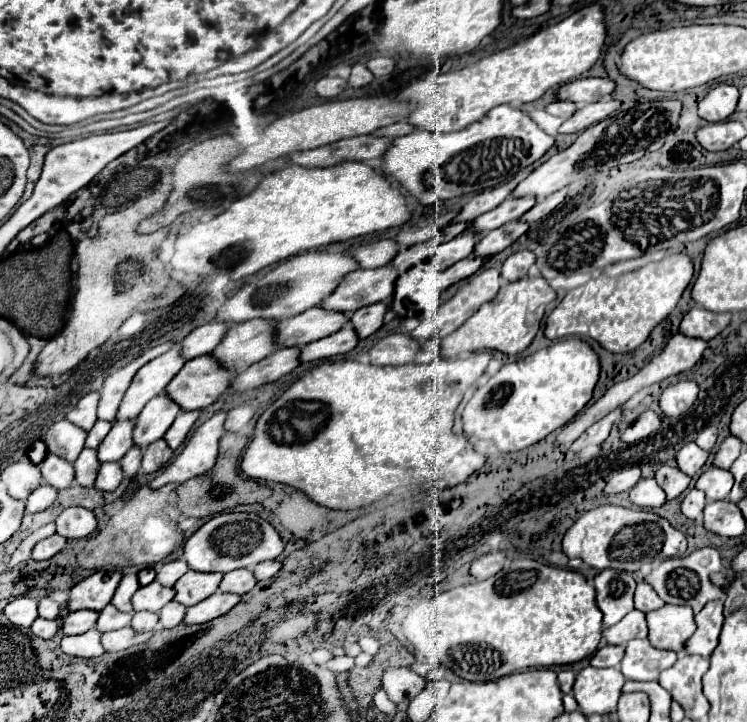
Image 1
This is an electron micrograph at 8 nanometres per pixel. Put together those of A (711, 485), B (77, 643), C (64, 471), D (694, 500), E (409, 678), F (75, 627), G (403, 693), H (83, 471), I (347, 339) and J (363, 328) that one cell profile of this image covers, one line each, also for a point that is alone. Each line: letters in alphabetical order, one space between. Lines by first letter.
A
B
C
D
E G
F
H
I
J

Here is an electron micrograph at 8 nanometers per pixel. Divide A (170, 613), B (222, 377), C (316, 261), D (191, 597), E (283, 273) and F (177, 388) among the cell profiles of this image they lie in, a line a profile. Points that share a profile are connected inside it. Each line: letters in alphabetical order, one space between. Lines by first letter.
A
B F
C E
D

